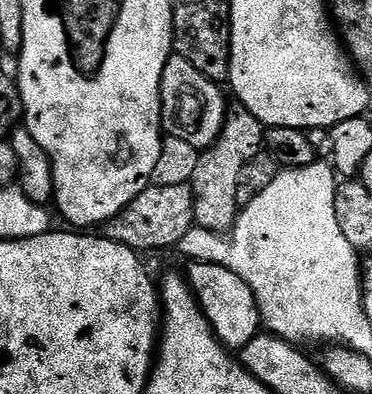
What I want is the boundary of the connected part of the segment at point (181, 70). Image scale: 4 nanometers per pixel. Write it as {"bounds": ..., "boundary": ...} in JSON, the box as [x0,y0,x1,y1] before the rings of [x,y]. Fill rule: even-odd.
{"bounds":[159,55,229,149],"boundary":[[[171,55],[165,62],[165,70],[161,74],[159,87],[159,105],[163,130],[167,136],[181,138],[189,142],[189,146],[197,149],[211,147],[215,139],[223,133],[223,123],[227,121],[229,101],[216,81],[205,78],[197,66],[185,62],[185,58]]]}

